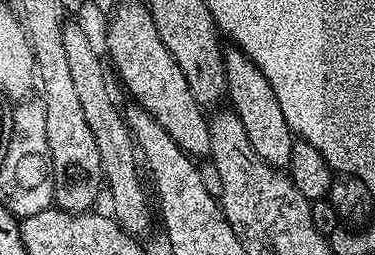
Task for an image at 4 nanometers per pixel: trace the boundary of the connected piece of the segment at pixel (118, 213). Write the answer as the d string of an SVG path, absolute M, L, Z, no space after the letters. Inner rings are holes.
M68 21L63 32L63 46L67 53L67 66L70 67L71 82L75 85L75 94L82 103L83 116L91 134L95 137L96 149L99 151L102 177L107 192L111 194L111 214L125 232L138 238L151 228L151 202L141 184L139 176L139 156L133 136L125 124L124 113L117 108L105 78L103 64L88 36L77 24Z

